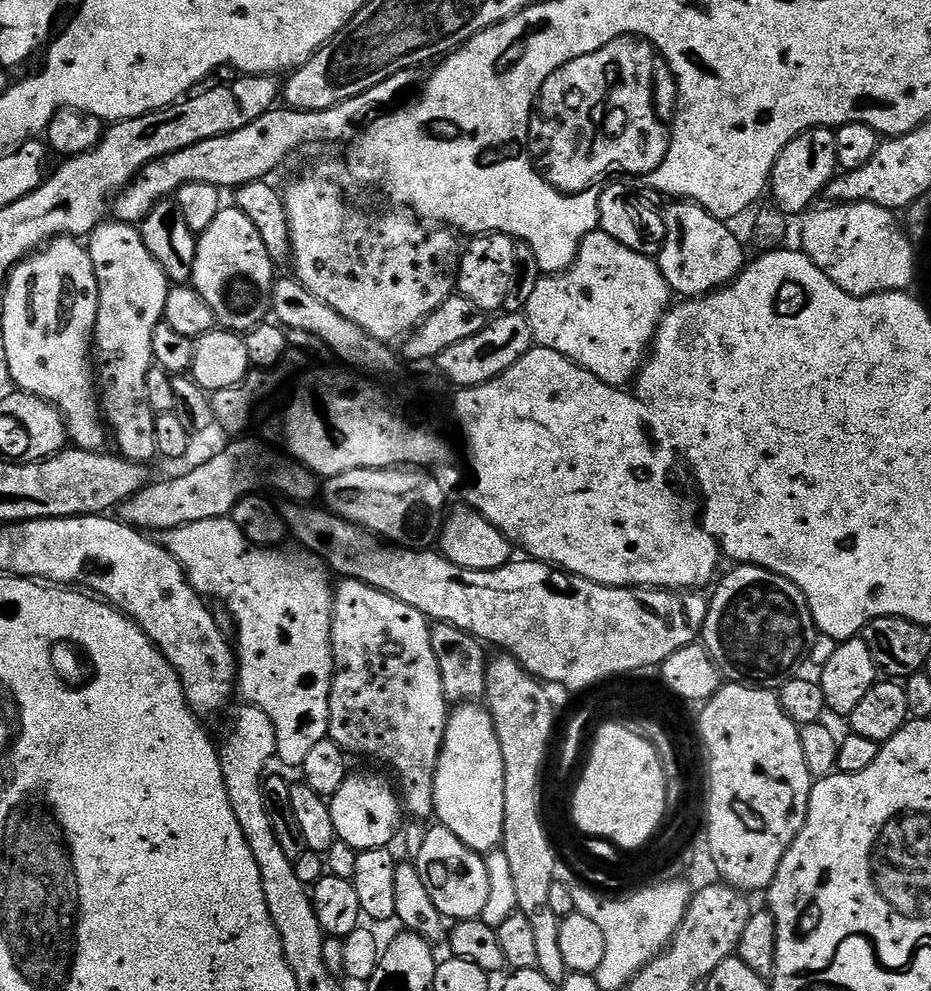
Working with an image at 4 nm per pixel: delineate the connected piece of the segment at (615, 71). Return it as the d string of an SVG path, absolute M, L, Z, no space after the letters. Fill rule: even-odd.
M623 36L606 46L602 46L602 50L598 50L594 54L586 54L582 58L574 58L570 62L566 62L566 66L554 70L554 74L550 74L550 78L546 80L540 91L540 99L538 101L539 115L541 112L548 119L548 124L552 127L552 140L560 145L553 152L546 153L544 161L539 161L538 167L549 184L553 184L559 192L569 194L585 192L586 189L593 187L597 183L596 179L599 176L606 175L611 168L621 168L622 171L629 172L632 176L648 176L651 172L659 173L664 166L664 159L668 153L668 144L672 141L670 125L673 123L676 114L677 103L676 78L668 69L668 63L665 62L656 45L651 44L648 40L642 40L638 36Z

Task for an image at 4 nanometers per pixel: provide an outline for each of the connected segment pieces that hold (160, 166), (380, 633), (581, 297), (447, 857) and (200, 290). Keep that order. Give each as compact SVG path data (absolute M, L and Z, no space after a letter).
M407 68L386 78L386 82L378 82L378 86L354 98L346 98L346 102L338 102L326 110L303 112L297 108L277 106L262 114L262 118L250 122L250 126L242 126L242 130L234 130L218 138L206 138L202 142L194 142L194 146L186 146L186 150L166 154L145 166L111 201L111 215L122 224L139 226L152 213L154 206L158 206L161 200L175 197L179 188L190 182L206 182L221 190L235 190L255 180L271 177L271 172L287 156L294 155L307 144L336 144L352 135L355 137L369 117L392 106L387 104L394 103L407 88L415 86L416 75L413 69Z
M341 579L332 598L332 621L330 622L330 646L332 647L332 685L330 686L330 718L328 719L328 735L345 754L353 757L365 756L368 760L377 760L385 764L396 775L399 795L402 797L403 807L420 822L431 821L436 815L434 802L434 782L436 781L436 767L444 741L444 731L448 725L450 702L444 697L442 690L442 674L438 670L438 658L434 658L432 645L432 629L428 617L422 615L414 606L406 606L398 598L386 594L377 588L366 586L357 580Z
M597 230L591 232L590 235L584 239L582 246L578 250L578 254L574 258L574 262L566 271L541 275L538 286L534 286L534 294L530 294L530 302L526 309L526 315L530 322L532 339L539 347L549 348L558 354L562 354L568 360L572 360L578 366L585 368L590 374L594 374L594 378L598 378L602 382L613 386L628 386L635 381L640 369L644 367L646 353L651 349L656 338L656 330L660 326L660 321L663 320L664 313L668 311L673 300L674 293L672 289L668 287L668 283L662 274L659 263L657 263L653 257L638 254L634 250L630 250L630 246L622 246L622 242L610 238L610 234Z
M429 827L424 833L422 850L414 857L422 885L430 894L434 906L444 918L457 922L475 920L486 910L486 898L490 898L490 874L487 859L481 853L470 850L449 828Z
M224 206L221 207L218 218L214 218L214 222L210 222L210 226L199 233L190 284L198 294L202 294L202 298L206 298L206 306L214 310L214 318L221 329L246 334L250 329L265 323L269 315L272 285L278 279L276 272L277 265L272 263L270 254L266 254L266 246L262 242L262 234L258 234L258 226L254 226L254 222L250 222L250 218L246 218L240 208Z

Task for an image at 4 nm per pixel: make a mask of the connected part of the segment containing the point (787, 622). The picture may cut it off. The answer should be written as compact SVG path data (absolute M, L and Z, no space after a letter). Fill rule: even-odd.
M736 564L733 569L733 572L719 577L720 585L718 580L715 585L716 593L708 600L702 643L710 658L714 658L725 681L753 686L775 685L805 659L807 652L804 651L812 640L812 632L814 636L817 631L816 623L812 621L812 611L802 590L798 590L798 586L794 586L794 582L790 582L782 574L774 574L756 564Z

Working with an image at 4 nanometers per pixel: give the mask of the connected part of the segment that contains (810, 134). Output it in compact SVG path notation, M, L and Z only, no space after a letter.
M811 128L802 134L795 136L791 142L784 147L782 154L774 162L772 179L770 181L770 196L774 199L775 207L781 208L784 215L789 218L803 217L823 197L826 186L838 175L840 163L838 162L838 142L836 133L830 128Z

